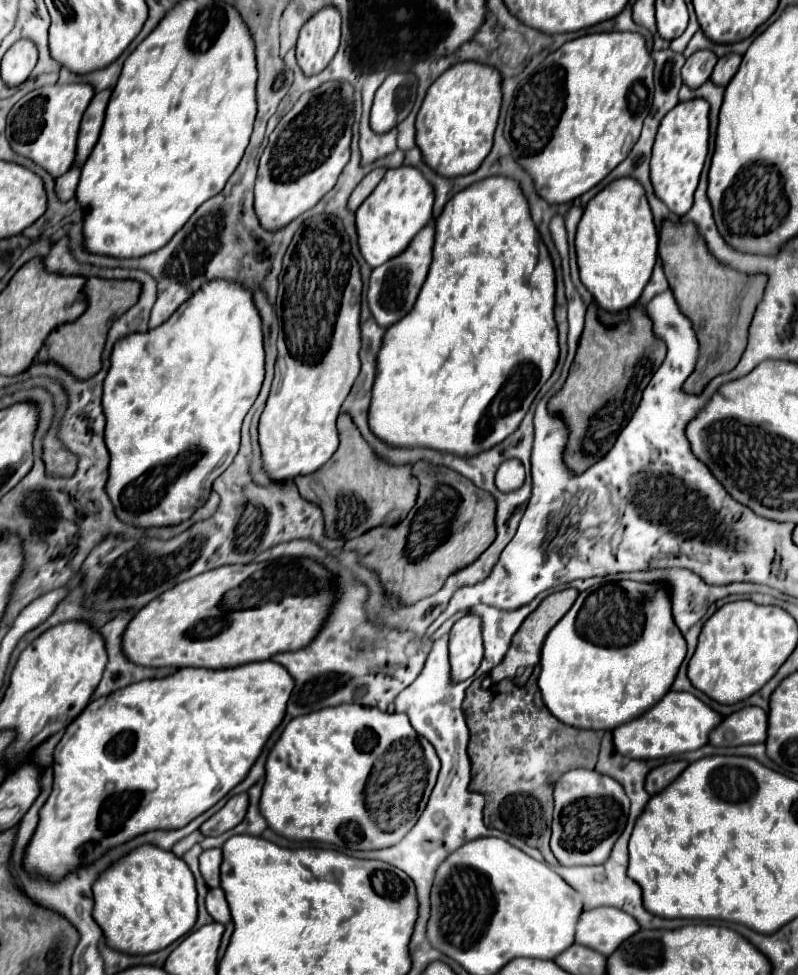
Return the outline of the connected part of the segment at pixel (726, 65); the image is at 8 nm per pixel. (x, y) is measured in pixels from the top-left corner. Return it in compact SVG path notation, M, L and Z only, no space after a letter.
M728 54L728 56L720 58L714 72L712 72L712 76L710 76L712 84L726 86L734 78L734 74L738 72L740 62L742 62L742 56L738 56L738 54Z

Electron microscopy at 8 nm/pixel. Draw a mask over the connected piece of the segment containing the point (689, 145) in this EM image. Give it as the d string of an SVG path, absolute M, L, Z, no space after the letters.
M688 100L674 106L664 118L656 134L652 160L650 160L650 180L656 198L660 198L670 212L684 216L694 202L694 190L708 154L708 102Z

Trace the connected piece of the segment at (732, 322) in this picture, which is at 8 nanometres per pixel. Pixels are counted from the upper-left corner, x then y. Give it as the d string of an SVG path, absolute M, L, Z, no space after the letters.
M670 222L662 224L660 258L670 290L676 298L676 304L680 312L692 322L698 338L700 348L698 348L696 368L682 386L686 394L698 396L712 378L730 372L738 364L746 348L748 326L764 294L766 276L764 274L746 276L718 264L708 254L704 240L700 240L700 234L692 224L670 224Z

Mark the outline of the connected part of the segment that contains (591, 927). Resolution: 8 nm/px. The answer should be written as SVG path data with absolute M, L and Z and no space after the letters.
M594 908L582 912L576 926L576 942L610 956L636 932L640 932L640 924L624 910Z

